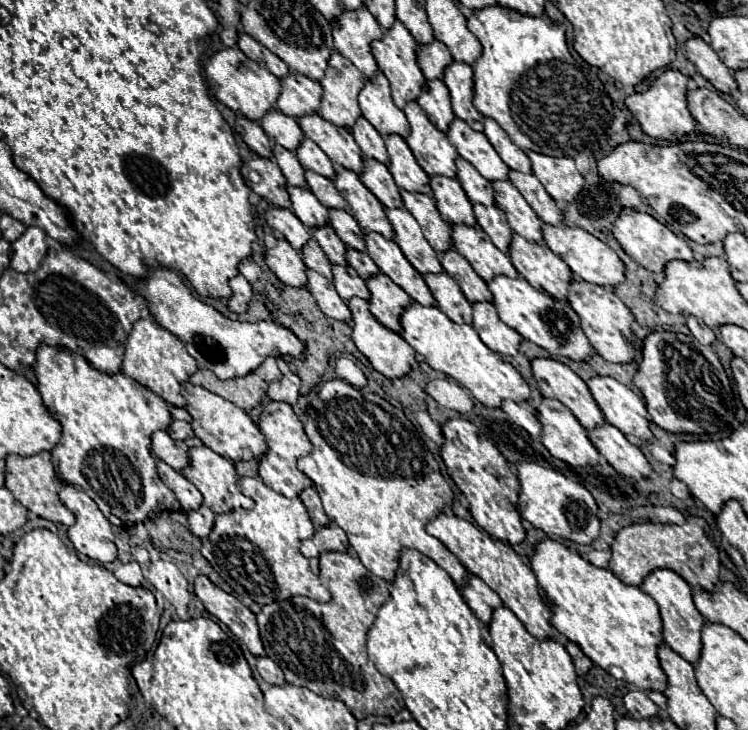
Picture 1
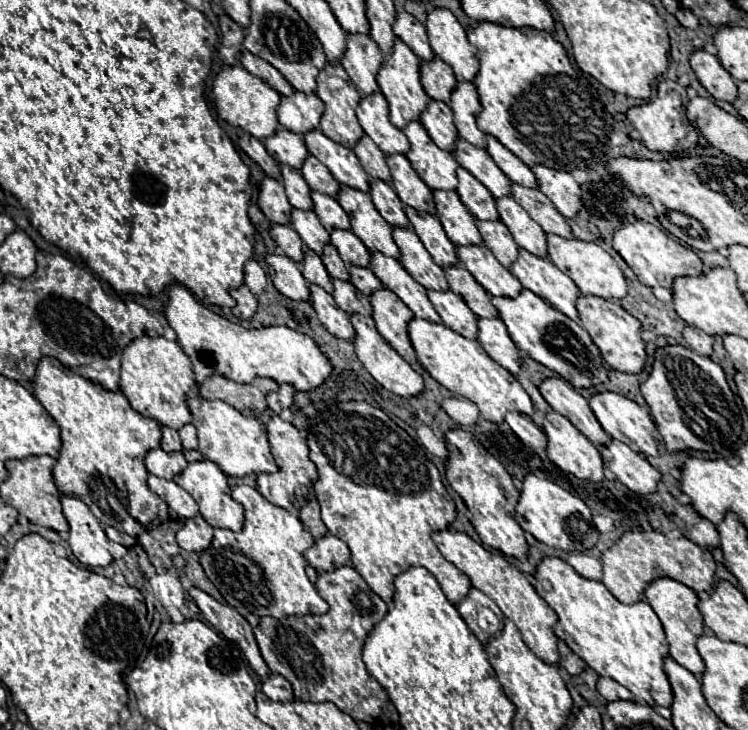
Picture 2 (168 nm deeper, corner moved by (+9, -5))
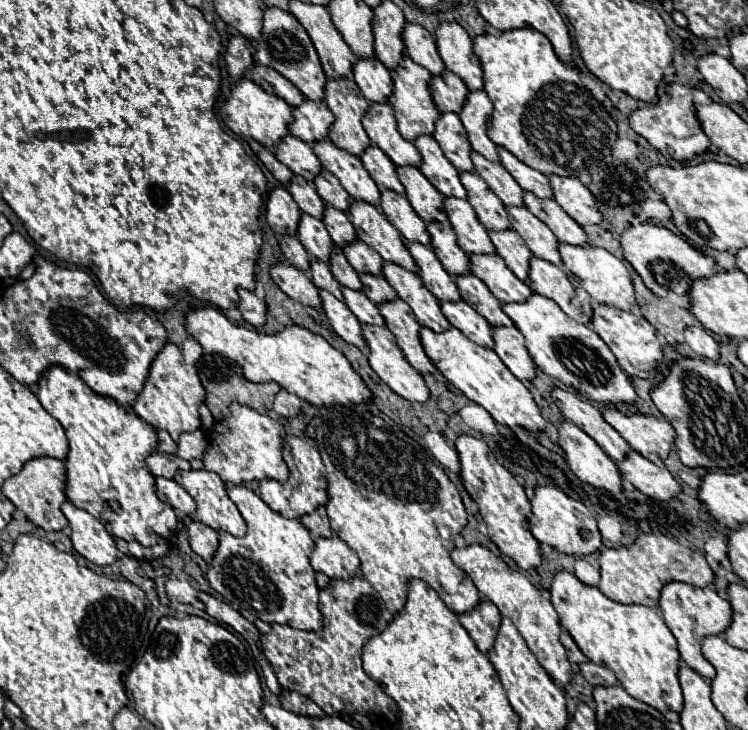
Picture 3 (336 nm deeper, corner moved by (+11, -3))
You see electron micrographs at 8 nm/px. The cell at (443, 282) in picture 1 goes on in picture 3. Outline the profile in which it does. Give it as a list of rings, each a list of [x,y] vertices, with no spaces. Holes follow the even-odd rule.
[[[460,300],[460,302],[442,302],[440,306],[442,306],[442,312],[448,318],[448,322],[454,328],[458,328],[466,338],[470,338],[472,342],[476,342],[480,346],[494,348],[492,326],[470,304]]]

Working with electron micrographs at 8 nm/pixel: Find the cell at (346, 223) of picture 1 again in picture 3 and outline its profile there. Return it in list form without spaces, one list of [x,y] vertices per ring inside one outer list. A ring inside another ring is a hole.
[[[360,240],[350,242],[348,246],[344,246],[344,254],[358,274],[382,276],[384,260],[380,260],[380,254],[372,248],[368,248],[364,242],[360,242]]]

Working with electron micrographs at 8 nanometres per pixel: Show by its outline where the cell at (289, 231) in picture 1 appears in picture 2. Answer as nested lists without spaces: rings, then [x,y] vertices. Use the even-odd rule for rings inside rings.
[[[274,224],[270,228],[270,236],[284,250],[284,254],[288,258],[292,258],[294,262],[302,260],[302,240],[300,240],[300,236],[296,234],[296,230],[292,226],[288,226],[288,224]]]

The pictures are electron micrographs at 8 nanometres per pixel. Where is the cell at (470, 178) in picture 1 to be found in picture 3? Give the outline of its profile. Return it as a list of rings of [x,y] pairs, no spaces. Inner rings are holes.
[[[462,172],[460,180],[468,190],[468,202],[474,206],[480,222],[488,230],[508,230],[510,220],[506,214],[506,206],[492,192],[492,188],[476,172]]]

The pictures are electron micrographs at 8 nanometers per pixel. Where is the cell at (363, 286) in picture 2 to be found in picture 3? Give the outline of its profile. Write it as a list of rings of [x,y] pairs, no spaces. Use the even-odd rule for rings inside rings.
[[[360,274],[360,280],[362,280],[362,284],[364,284],[364,290],[362,290],[362,292],[364,292],[376,306],[380,306],[380,304],[384,304],[384,302],[388,302],[388,300],[396,300],[396,298],[398,298],[396,290],[386,282],[384,276]]]

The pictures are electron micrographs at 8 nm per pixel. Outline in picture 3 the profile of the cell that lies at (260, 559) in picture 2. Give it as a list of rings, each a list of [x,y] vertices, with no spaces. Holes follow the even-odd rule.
[[[230,486],[230,500],[248,524],[244,538],[220,532],[220,546],[208,570],[210,586],[224,596],[232,608],[266,624],[288,624],[296,630],[320,632],[322,614],[318,610],[316,572],[310,566],[314,540],[300,520],[288,520],[276,514],[246,486]]]

